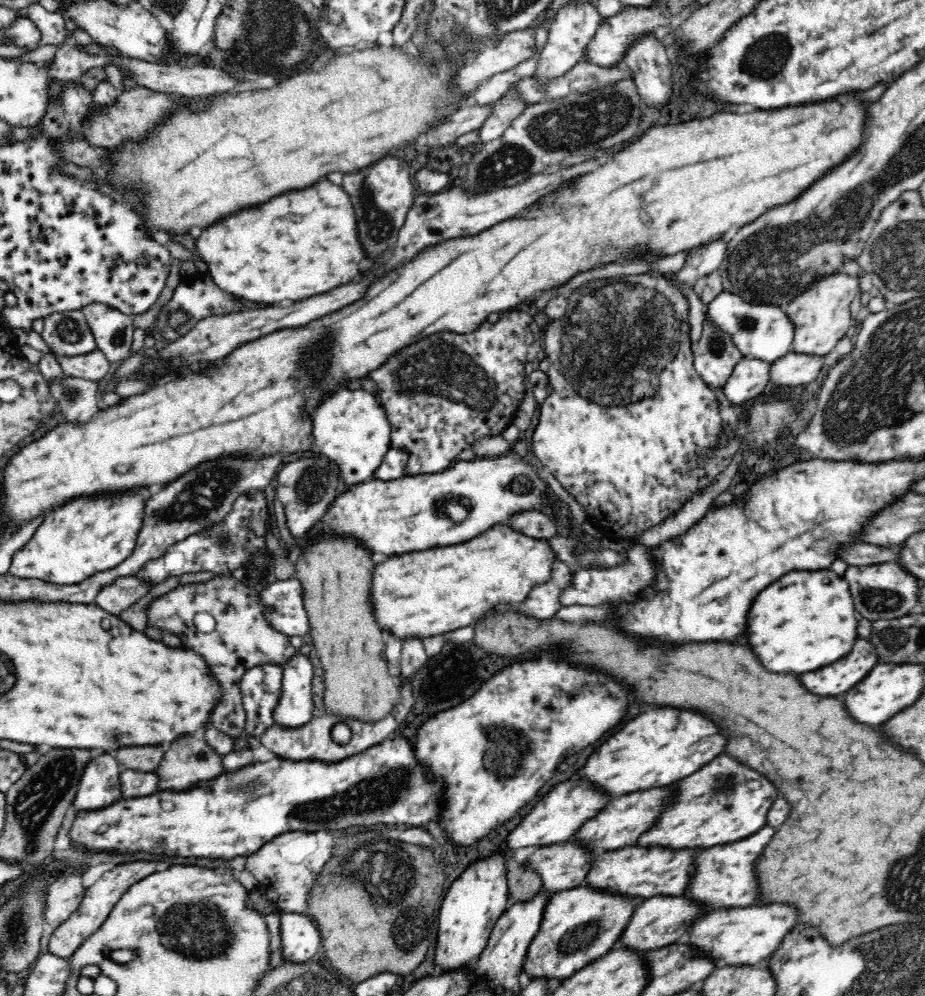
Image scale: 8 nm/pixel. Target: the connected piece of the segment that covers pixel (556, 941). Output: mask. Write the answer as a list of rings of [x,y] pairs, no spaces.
[[[588,881],[553,893],[546,904],[540,930],[528,948],[525,976],[529,980],[541,976],[564,980],[596,958],[604,956],[617,945],[641,902],[642,898],[638,896],[596,888]]]

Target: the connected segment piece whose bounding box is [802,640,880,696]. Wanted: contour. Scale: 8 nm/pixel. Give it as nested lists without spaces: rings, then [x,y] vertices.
[[[858,640],[846,658],[830,664],[828,668],[822,668],[816,674],[806,672],[802,676],[802,682],[814,694],[836,696],[852,688],[852,684],[856,686],[878,664],[880,656],[876,652],[876,645],[868,640]]]

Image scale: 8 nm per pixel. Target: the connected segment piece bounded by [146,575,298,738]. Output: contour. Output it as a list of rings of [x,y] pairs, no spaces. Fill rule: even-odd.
[[[222,575],[206,582],[178,585],[164,595],[154,598],[146,609],[148,628],[158,628],[162,634],[178,632],[182,646],[199,654],[208,668],[214,683],[218,685],[218,702],[210,710],[208,726],[214,727],[231,737],[238,737],[246,732],[246,712],[243,708],[240,682],[247,668],[262,663],[283,664],[294,654],[297,641],[284,634],[266,619],[264,603],[260,599],[260,590],[252,582],[240,582]],[[196,614],[210,614],[215,620],[212,633],[202,632],[194,625]]]

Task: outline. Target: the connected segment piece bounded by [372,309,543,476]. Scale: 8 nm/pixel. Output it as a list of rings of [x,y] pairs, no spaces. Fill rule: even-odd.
[[[519,309],[502,312],[492,321],[486,320],[476,332],[466,336],[442,334],[422,340],[404,350],[386,366],[374,372],[372,380],[380,386],[380,400],[388,413],[391,426],[390,446],[408,451],[408,476],[442,472],[457,460],[458,453],[483,436],[501,434],[513,424],[514,417],[524,400],[526,390],[526,353],[528,346],[543,334],[543,329],[532,315]]]

